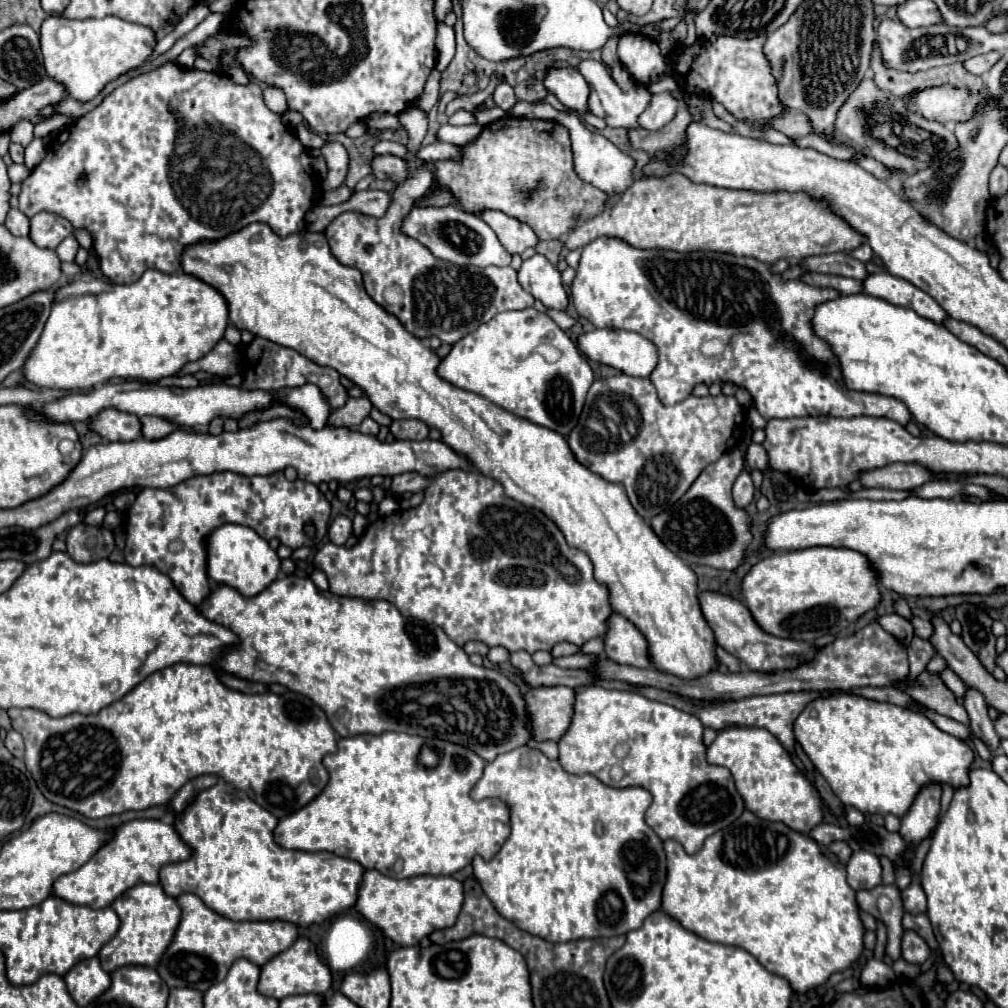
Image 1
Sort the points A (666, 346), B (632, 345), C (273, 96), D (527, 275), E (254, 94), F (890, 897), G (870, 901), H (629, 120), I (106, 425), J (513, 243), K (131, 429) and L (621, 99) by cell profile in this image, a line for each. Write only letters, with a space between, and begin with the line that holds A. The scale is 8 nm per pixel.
A
B
C
D
E
F G
H L
I K
J

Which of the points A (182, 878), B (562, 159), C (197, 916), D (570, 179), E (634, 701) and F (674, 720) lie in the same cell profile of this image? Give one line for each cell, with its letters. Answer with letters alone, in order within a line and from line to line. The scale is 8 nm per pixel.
A
B D
C
E F

